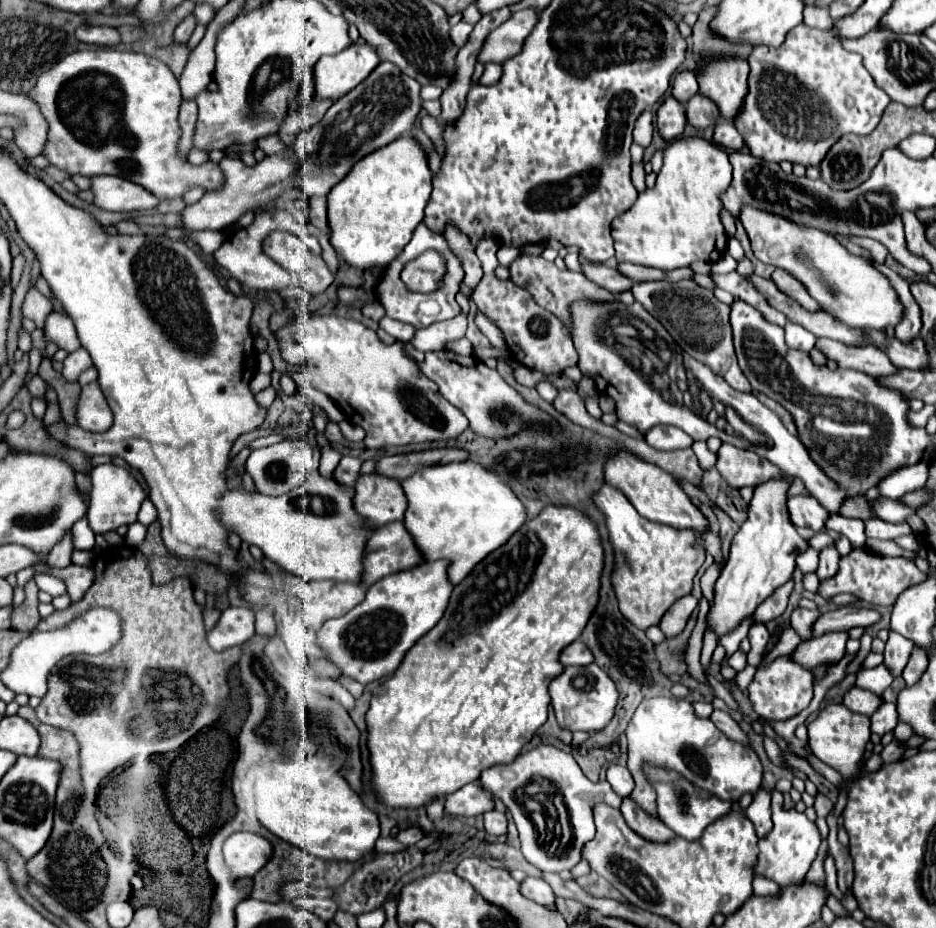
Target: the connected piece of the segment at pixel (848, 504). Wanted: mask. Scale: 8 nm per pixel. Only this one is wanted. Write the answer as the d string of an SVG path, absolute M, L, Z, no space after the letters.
M860 495L844 499L844 503L840 507L840 515L844 515L844 517L856 517L856 519L862 519L862 521L876 517L870 501L866 497L860 497Z

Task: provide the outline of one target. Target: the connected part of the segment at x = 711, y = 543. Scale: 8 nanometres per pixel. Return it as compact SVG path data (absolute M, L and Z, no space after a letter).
M704 535L704 549L716 559L716 561L722 561L724 565L724 557L720 553L720 539L716 535Z

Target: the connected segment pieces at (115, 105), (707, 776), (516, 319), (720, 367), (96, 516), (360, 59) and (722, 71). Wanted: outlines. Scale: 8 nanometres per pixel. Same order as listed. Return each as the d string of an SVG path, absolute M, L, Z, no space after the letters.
M116 49L74 51L66 55L62 61L58 61L52 69L42 73L42 77L38 77L36 87L28 95L40 105L40 111L50 127L44 157L54 167L70 175L126 177L164 199L184 195L188 185L200 185L204 191L222 185L222 173L216 163L208 161L204 165L194 167L186 159L178 157L176 141L180 137L178 127L178 107L182 103L180 87L172 71L154 57Z
M652 697L642 701L636 709L634 717L626 727L628 737L628 769L634 775L636 787L632 791L634 801L642 805L648 813L656 815L654 801L656 793L648 785L642 763L648 761L652 765L670 767L690 779L696 787L716 793L720 799L738 801L744 793L754 793L762 783L762 765L758 755L750 755L748 749L730 741L714 723L712 719L702 719L694 713L694 707L688 699L676 697Z
M480 243L476 249L482 269L482 281L474 287L470 299L478 305L482 313L486 313L490 319L498 323L498 327L504 331L508 349L512 357L522 363L524 367L530 367L534 371L542 371L546 375L550 373L562 373L566 367L578 363L578 353L574 349L572 337L562 329L562 323L546 309L542 309L526 289L514 285L512 281L500 281L494 275L494 269L498 267L496 261L496 245L492 243Z
M694 281L638 283L632 287L632 293L636 301L640 301L644 309L666 327L666 331L690 357L708 365L716 375L724 377L726 383L736 391L752 393L752 385L742 373L742 369L738 367L734 345L732 345L730 305L718 301L710 289L704 289Z
M114 463L98 465L90 473L92 493L90 493L90 507L88 507L88 523L94 533L108 533L118 529L120 525L130 525L136 521L136 513L140 503L148 497L140 483L132 477L132 473L124 467L116 467Z
M350 45L338 55L324 55L314 65L314 99L338 101L360 85L378 65L378 55L370 45Z
M714 59L702 67L700 95L714 101L720 115L730 123L742 113L748 95L750 67L744 59Z

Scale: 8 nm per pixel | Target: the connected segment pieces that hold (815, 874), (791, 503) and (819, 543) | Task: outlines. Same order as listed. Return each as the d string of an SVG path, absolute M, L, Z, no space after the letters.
M823 839L818 850L818 855L813 861L805 879L808 882L812 882L818 885L824 885L826 882L826 876L824 872L824 859L828 853L827 839Z
M796 495L788 499L788 511L798 527L808 527L812 531L820 531L828 519L828 511L818 505L812 495Z
M822 531L814 537L807 540L810 547L820 550L828 545L835 545L835 540L832 539L826 532Z

